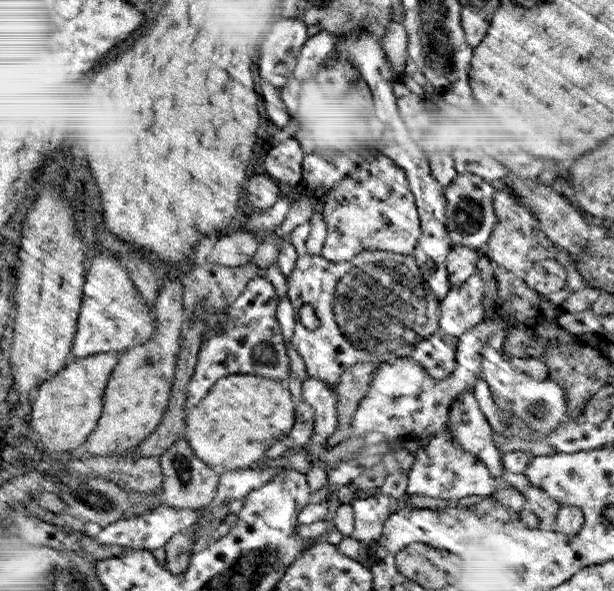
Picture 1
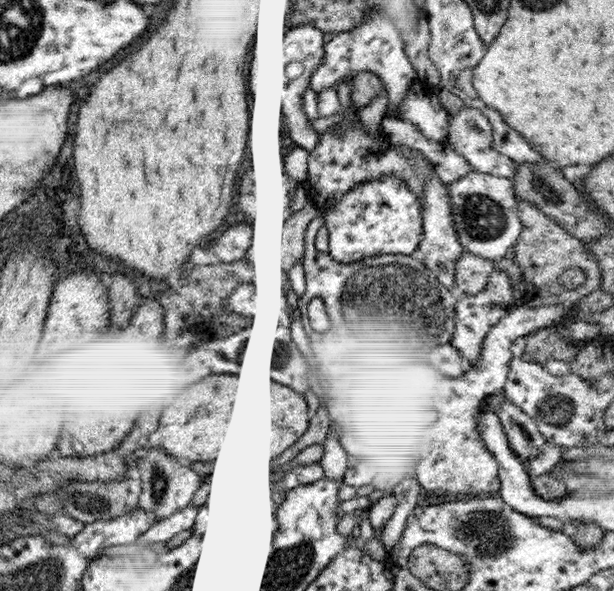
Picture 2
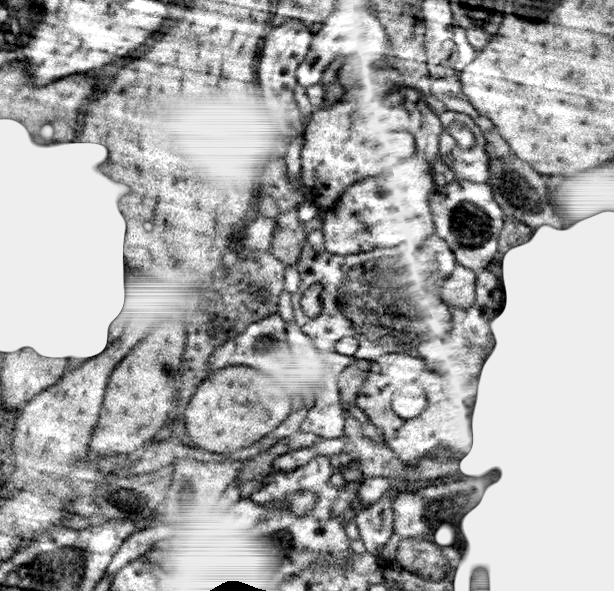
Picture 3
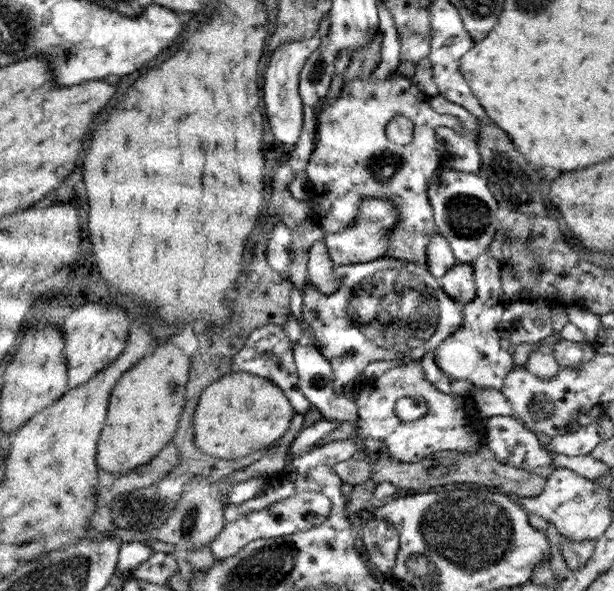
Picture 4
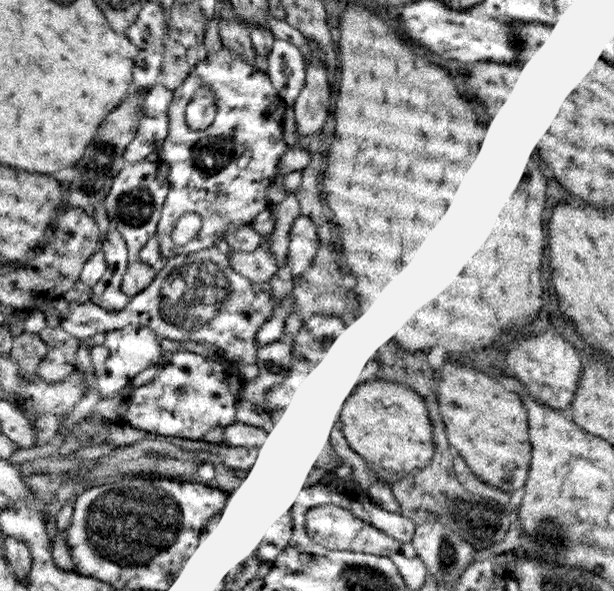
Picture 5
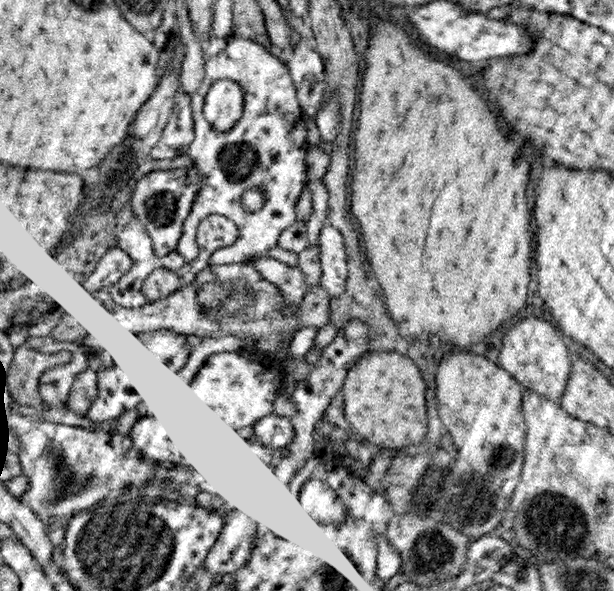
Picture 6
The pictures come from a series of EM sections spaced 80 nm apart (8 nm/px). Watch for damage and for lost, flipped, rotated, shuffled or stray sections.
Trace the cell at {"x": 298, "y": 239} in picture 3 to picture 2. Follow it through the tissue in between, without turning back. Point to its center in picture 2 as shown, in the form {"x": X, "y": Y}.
{"x": 290, "y": 236}

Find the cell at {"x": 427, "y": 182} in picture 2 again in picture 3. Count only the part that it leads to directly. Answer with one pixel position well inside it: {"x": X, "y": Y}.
{"x": 435, "y": 263}

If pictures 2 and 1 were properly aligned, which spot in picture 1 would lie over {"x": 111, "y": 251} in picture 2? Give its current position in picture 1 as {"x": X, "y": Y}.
{"x": 130, "y": 253}

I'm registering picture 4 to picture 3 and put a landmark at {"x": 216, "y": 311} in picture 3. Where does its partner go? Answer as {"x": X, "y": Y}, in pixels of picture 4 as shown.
{"x": 218, "y": 320}

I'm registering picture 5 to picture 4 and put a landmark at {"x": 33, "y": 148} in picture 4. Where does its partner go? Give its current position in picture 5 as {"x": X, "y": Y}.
{"x": 600, "y": 161}

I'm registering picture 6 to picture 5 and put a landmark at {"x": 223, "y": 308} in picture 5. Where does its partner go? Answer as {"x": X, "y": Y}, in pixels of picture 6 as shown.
{"x": 263, "y": 312}

